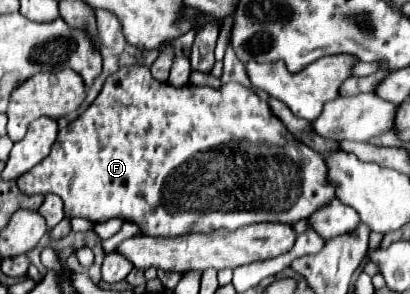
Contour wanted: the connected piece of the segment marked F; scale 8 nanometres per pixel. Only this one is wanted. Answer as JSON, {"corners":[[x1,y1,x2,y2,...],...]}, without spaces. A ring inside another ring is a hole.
{"corners":[[121,67,117,73,107,77,101,93,97,99,89,105,89,109,79,115,75,121,71,121,65,129,59,131,57,141,53,143,53,149,47,159,43,159,39,165,29,169,17,179,19,191,27,195,37,193,55,193,65,203,65,217,83,217,93,223,101,223,113,217,119,217,123,221,133,221,141,227,145,235,153,237,177,237,183,233,207,233,215,231,219,227,223,229,239,229,253,223,295,223,301,219,309,219,311,213,321,209,323,205,329,205,335,199,335,183,327,177,327,165,319,153,315,153,311,147,299,143,293,139,293,135,287,131,287,127,281,123,277,115,271,113,265,101,261,101,253,91,239,83,227,83,221,87,221,91,215,91,207,85,183,85,173,87,169,83,161,83,153,79,149,67]]}

